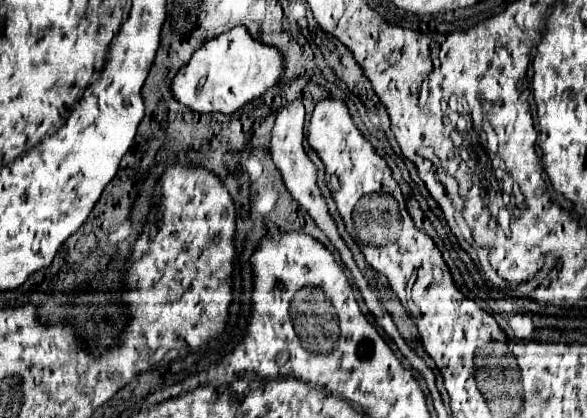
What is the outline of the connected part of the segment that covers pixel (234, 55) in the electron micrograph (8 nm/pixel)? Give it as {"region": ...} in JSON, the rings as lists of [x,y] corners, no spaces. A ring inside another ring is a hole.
{"region":[[[235,27],[211,41],[207,41],[203,47],[197,49],[197,53],[191,55],[191,59],[187,63],[181,65],[181,69],[177,71],[177,75],[173,77],[171,83],[171,93],[177,101],[181,101],[185,107],[189,107],[191,111],[197,113],[225,113],[231,115],[237,109],[241,109],[245,103],[261,97],[267,89],[271,89],[279,77],[283,73],[283,57],[277,49],[263,45],[261,41],[253,39],[245,27]]]}

